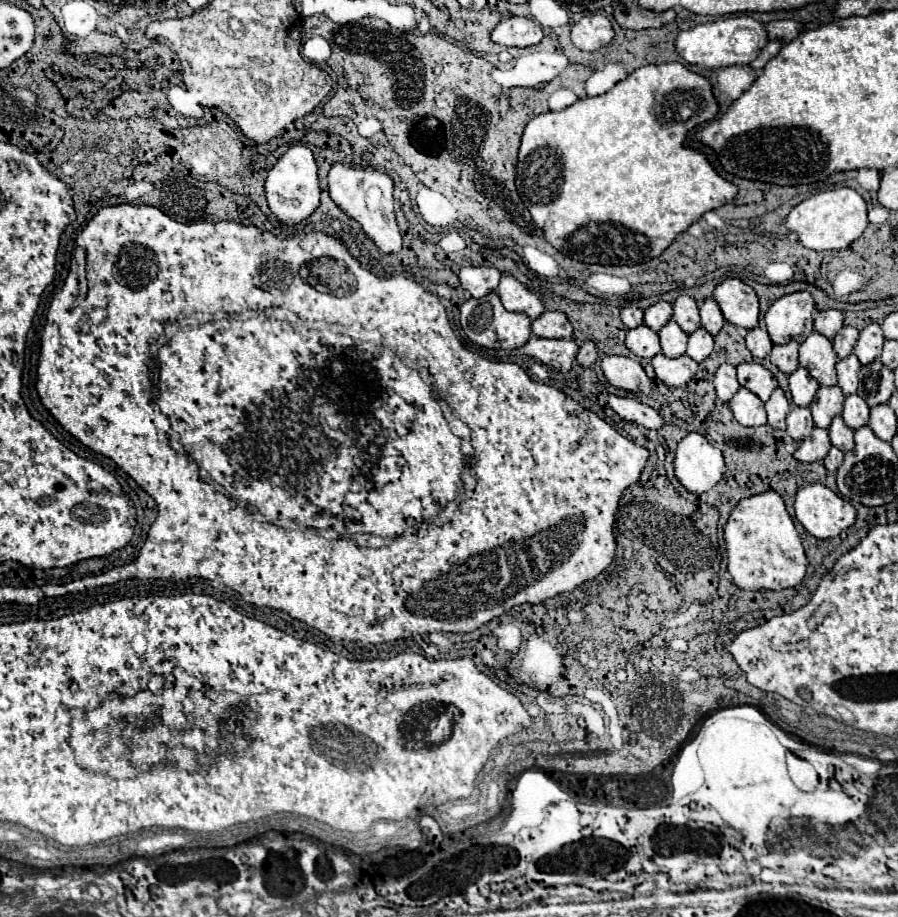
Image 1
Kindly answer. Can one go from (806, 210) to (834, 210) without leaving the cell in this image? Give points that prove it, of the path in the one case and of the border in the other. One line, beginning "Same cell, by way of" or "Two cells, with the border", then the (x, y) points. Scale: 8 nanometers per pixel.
Same cell, by way of (820, 211)

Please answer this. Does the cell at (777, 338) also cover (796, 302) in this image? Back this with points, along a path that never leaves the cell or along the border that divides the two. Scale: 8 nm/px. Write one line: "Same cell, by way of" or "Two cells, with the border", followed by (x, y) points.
Same cell, by way of (781, 332)

